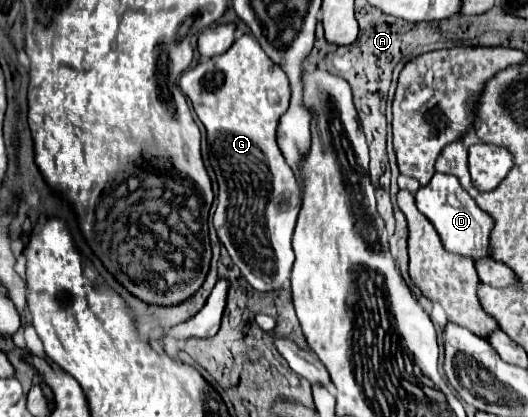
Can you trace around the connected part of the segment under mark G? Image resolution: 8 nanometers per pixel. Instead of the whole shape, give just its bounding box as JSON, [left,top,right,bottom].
[181,35,301,291]

